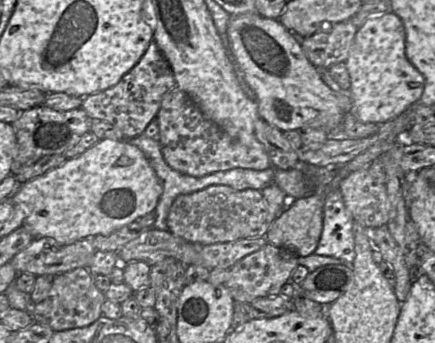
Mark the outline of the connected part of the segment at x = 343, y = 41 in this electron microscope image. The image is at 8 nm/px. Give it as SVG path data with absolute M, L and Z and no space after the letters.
M351 19L332 24L328 31L319 30L305 37L301 43L302 50L315 67L328 68L345 62L357 29Z

